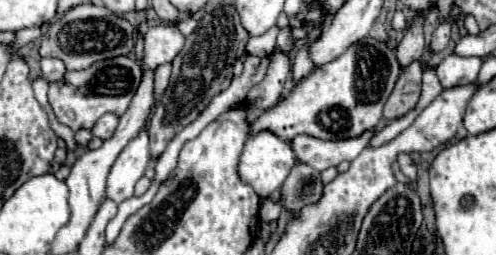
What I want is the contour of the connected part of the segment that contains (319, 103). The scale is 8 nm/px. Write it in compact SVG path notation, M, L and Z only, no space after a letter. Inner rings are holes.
M363 38L355 46L349 46L347 52L341 54L335 62L313 70L309 76L297 82L273 108L265 110L257 120L249 122L249 134L269 130L281 140L291 140L299 134L315 136L321 140L357 138L379 124L383 116L383 102L389 98L399 70L401 66L397 56L385 42ZM333 108L341 108L343 112L335 112Z

